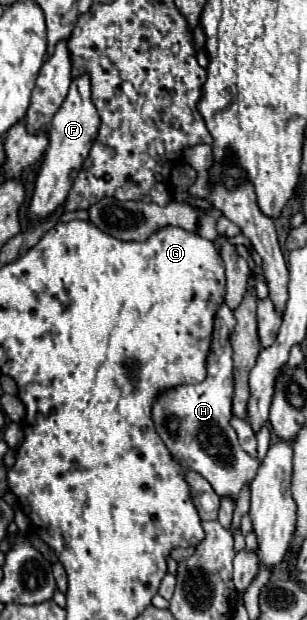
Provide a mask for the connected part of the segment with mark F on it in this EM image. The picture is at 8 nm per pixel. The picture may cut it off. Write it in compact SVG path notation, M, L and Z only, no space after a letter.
M79 75L73 79L69 87L69 95L63 101L61 109L55 113L51 125L49 125L49 147L43 157L43 165L39 169L37 181L35 181L35 193L29 205L29 213L33 219L43 219L49 213L53 213L57 207L61 207L67 199L67 193L79 175L83 161L89 155L89 149L97 137L101 119L97 115L97 109L91 107L91 83L89 75Z

